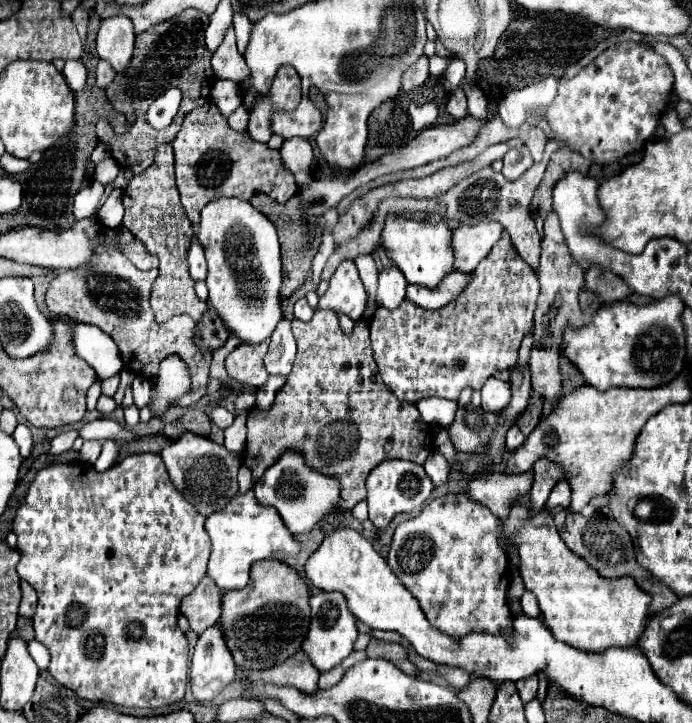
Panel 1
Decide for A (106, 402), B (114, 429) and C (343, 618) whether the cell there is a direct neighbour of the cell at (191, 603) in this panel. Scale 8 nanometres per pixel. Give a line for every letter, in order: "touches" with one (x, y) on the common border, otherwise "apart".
A: apart
B: apart
C: apart

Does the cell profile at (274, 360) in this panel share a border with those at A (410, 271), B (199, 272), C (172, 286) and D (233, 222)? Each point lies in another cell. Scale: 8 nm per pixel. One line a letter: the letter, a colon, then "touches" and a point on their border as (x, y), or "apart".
A: apart
B: apart
C: apart
D: touches (275, 327)

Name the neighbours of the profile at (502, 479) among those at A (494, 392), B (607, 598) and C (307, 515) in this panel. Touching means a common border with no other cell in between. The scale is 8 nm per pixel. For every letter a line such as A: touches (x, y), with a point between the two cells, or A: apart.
A: apart
B: touches (513, 508)
C: apart

